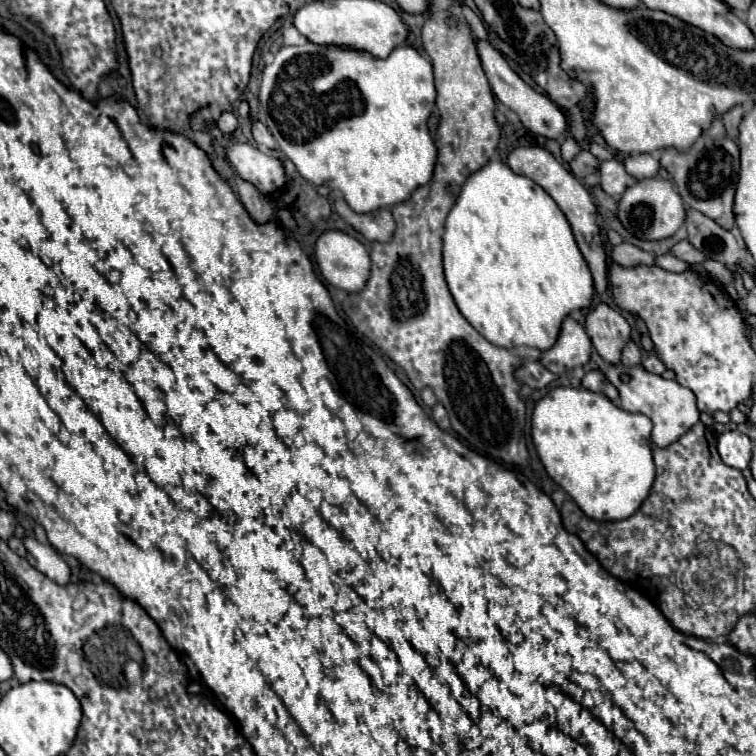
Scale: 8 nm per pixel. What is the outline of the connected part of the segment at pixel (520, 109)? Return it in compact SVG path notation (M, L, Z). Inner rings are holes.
M477 39L477 51L479 51L479 59L483 63L483 71L489 79L489 85L491 85L491 91L493 95L511 111L515 111L521 119L521 123L537 133L537 135L543 135L547 139L561 139L565 133L567 133L567 121L565 121L565 115L563 111L549 99L545 97L543 93L535 91L531 85L527 85L511 67L509 63L505 61L505 57L489 43L489 41L481 41Z

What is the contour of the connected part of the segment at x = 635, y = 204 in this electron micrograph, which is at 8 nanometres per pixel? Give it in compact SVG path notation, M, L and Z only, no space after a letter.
M643 179L637 181L633 187L629 187L619 205L617 205L617 217L621 225L643 241L659 241L671 237L685 221L685 209L681 203L681 197L673 191L671 181L665 179Z

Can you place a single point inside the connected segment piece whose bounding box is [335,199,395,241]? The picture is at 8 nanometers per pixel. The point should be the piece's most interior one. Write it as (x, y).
(378, 225)

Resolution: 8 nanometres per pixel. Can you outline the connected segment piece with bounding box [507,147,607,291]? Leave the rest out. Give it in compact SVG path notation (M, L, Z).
M517 147L515 151L509 153L509 159L507 159L509 167L513 173L517 175L525 175L529 177L531 181L535 181L537 185L541 185L551 197L553 201L559 205L559 209L563 211L563 215L567 217L571 229L573 229L573 235L575 235L575 241L593 273L593 279L595 279L595 287L599 291L605 291L607 289L607 255L605 255L605 249L603 249L603 239L601 239L601 233L599 233L599 227L595 225L595 205L591 201L591 195L589 191L547 151L547 149L541 149L541 147Z

